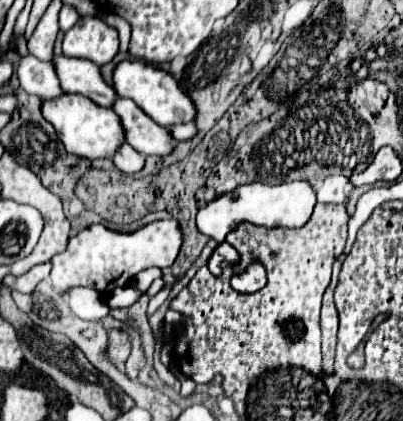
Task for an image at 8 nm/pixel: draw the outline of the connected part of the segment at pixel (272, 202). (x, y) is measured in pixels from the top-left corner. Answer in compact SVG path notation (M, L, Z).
M293 181L281 185L249 183L201 207L197 213L197 227L201 233L207 233L207 237L215 239L217 243L223 243L225 235L231 233L241 221L249 221L253 225L263 227L301 227L309 221L313 207L315 207L315 191L307 181Z

